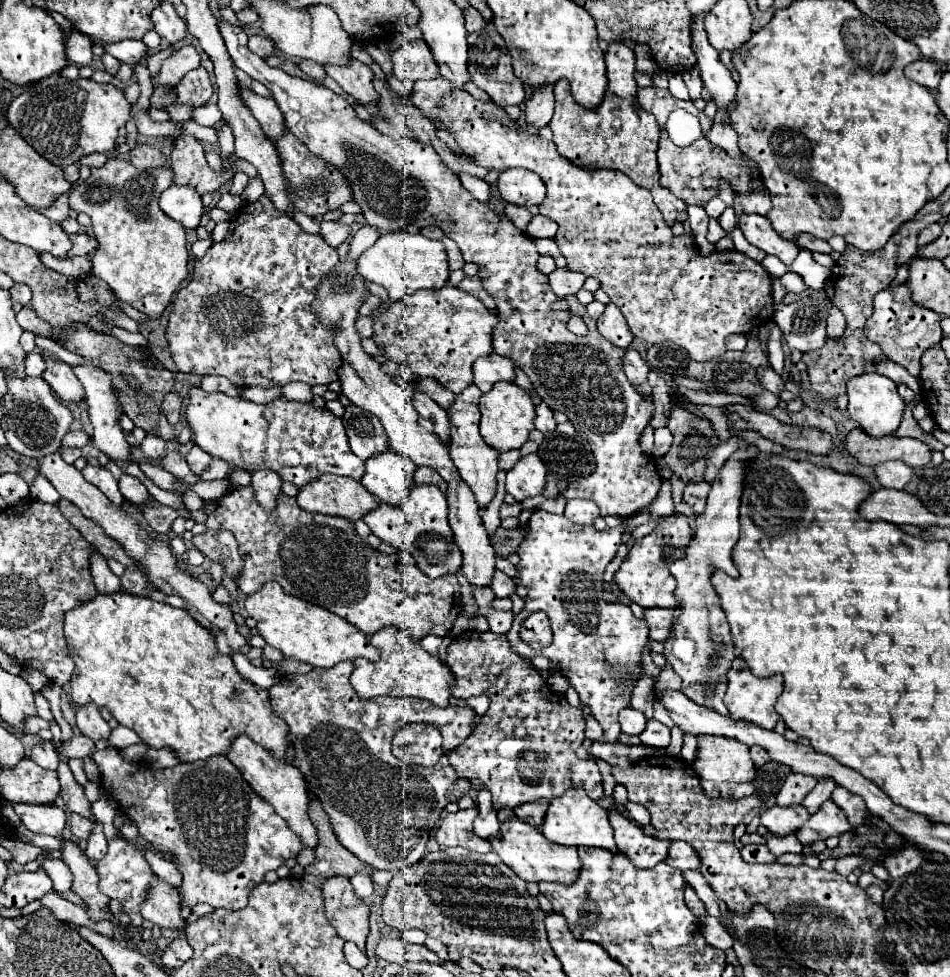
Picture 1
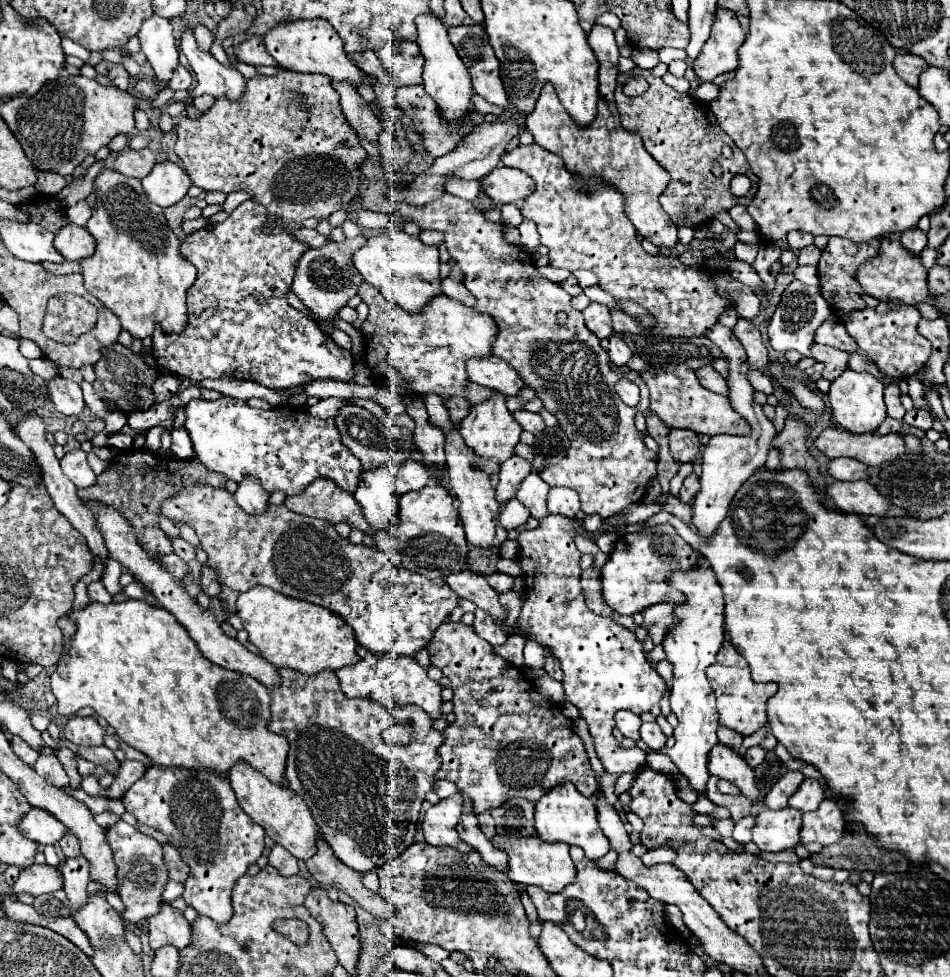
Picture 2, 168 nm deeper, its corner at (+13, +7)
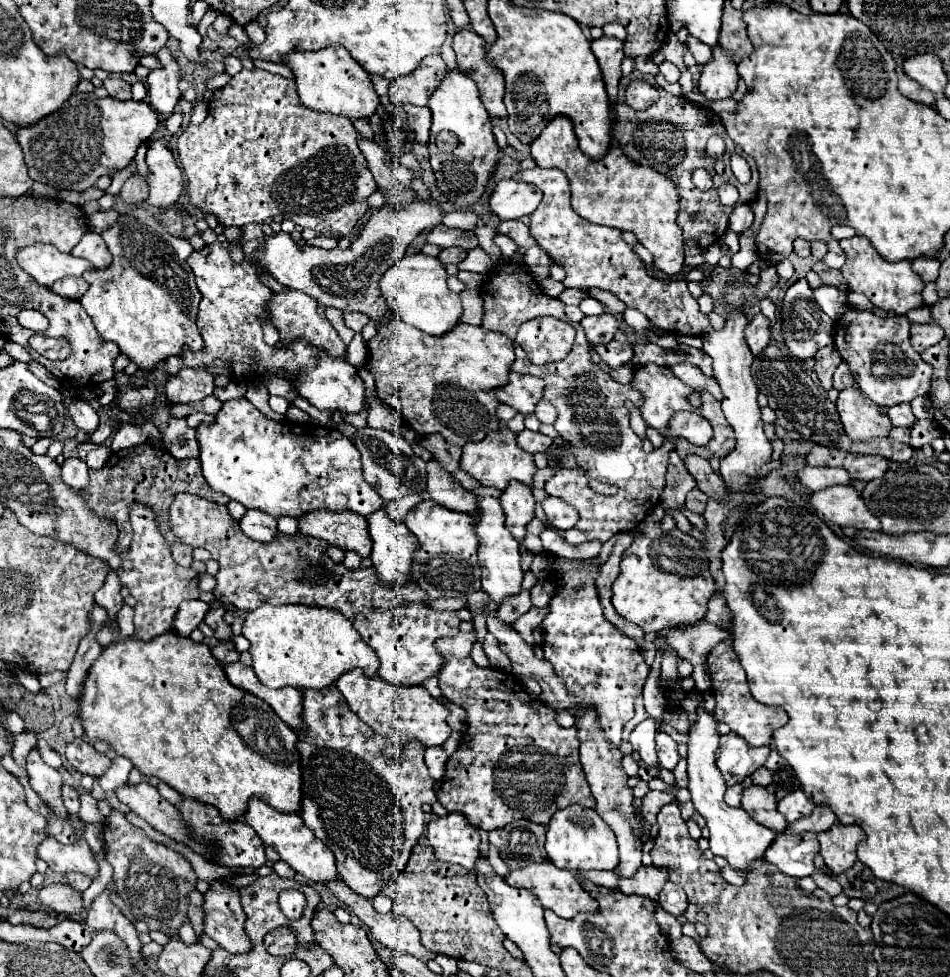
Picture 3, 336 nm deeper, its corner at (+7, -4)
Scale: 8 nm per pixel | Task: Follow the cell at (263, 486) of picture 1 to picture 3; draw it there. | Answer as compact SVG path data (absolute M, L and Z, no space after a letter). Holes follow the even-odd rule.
M246 512L244 518L240 520L240 528L242 532L256 540L256 542L270 542L278 536L278 528L276 528L276 520L270 520L270 516L266 516L264 512Z

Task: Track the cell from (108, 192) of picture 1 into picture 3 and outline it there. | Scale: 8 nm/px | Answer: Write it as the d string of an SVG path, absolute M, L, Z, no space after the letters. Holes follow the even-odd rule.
M140 204L130 206L110 230L102 232L102 238L114 260L104 270L82 274L90 288L80 300L100 338L118 344L120 352L146 374L170 356L180 358L184 348L202 350L204 342L196 328L200 292L186 264L194 252L190 242L168 234Z

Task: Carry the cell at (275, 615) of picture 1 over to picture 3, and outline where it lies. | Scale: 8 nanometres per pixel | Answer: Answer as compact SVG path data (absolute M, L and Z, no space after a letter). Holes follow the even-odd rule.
M262 604L260 608L256 608L246 616L242 636L250 642L254 672L258 680L268 688L294 686L294 688L320 690L334 684L338 676L342 676L352 668L362 668L366 676L374 676L380 666L374 650L362 638L358 638L358 634L354 632L354 626L338 610L332 610L332 608L302 606L302 604L290 604L290 606Z

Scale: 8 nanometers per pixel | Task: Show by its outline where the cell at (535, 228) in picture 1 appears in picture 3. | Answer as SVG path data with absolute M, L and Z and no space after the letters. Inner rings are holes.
M532 246L526 256L524 256L524 262L528 266L536 266L536 264L544 264L544 266L550 266L552 264L552 258L540 248L540 246Z

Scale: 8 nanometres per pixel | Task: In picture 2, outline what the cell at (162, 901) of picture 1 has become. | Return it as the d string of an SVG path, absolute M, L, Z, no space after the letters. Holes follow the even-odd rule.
M162 903L160 911L148 917L148 929L152 951L164 945L174 945L178 949L190 945L190 923L170 903Z

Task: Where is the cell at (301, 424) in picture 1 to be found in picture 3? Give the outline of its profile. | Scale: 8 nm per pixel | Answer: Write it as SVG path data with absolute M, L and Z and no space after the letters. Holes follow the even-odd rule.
M236 398L224 402L222 410L216 414L216 424L198 426L198 442L200 442L198 460L202 464L202 474L208 486L240 502L244 508L262 510L276 520L280 516L292 516L298 520L304 514L322 508L330 512L350 510L360 516L370 516L372 512L384 506L374 488L370 488L370 484L366 484L362 478L358 448L350 442L348 436L334 428L326 430L322 426L302 428L296 424L280 424L262 416L246 398Z

